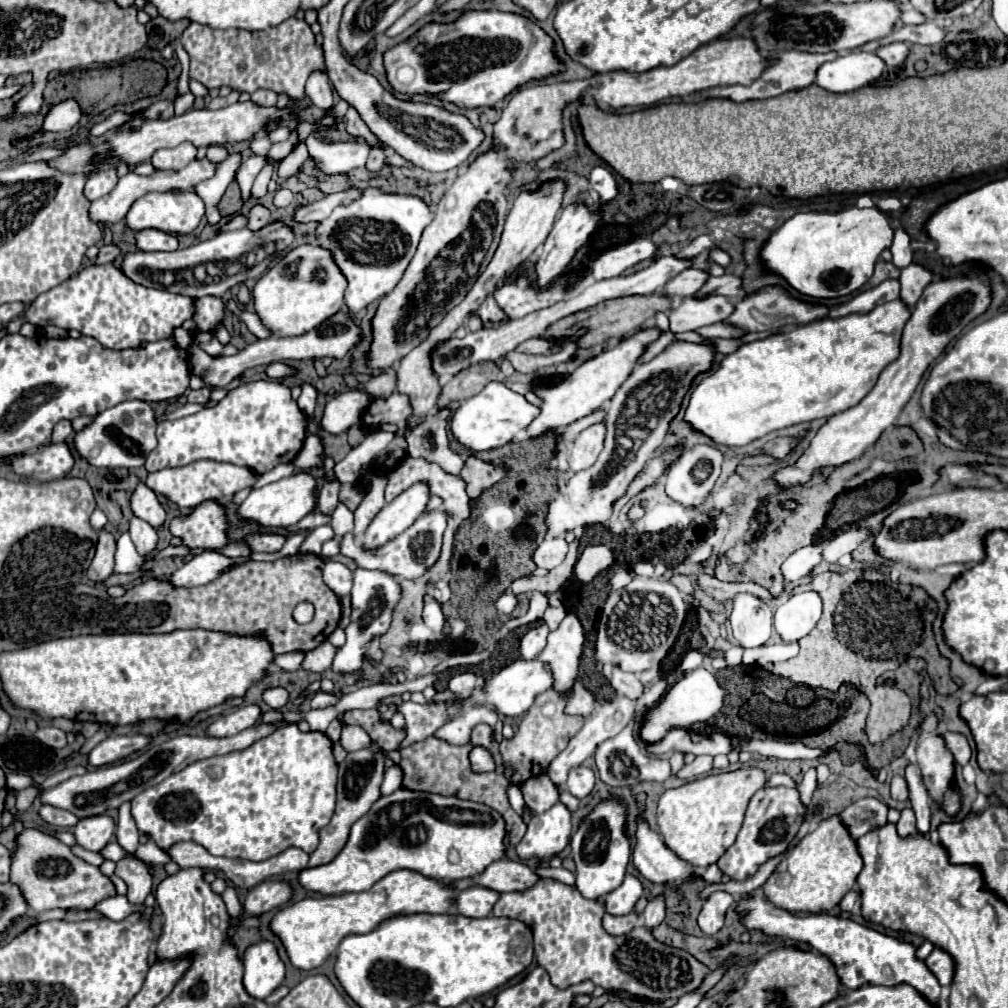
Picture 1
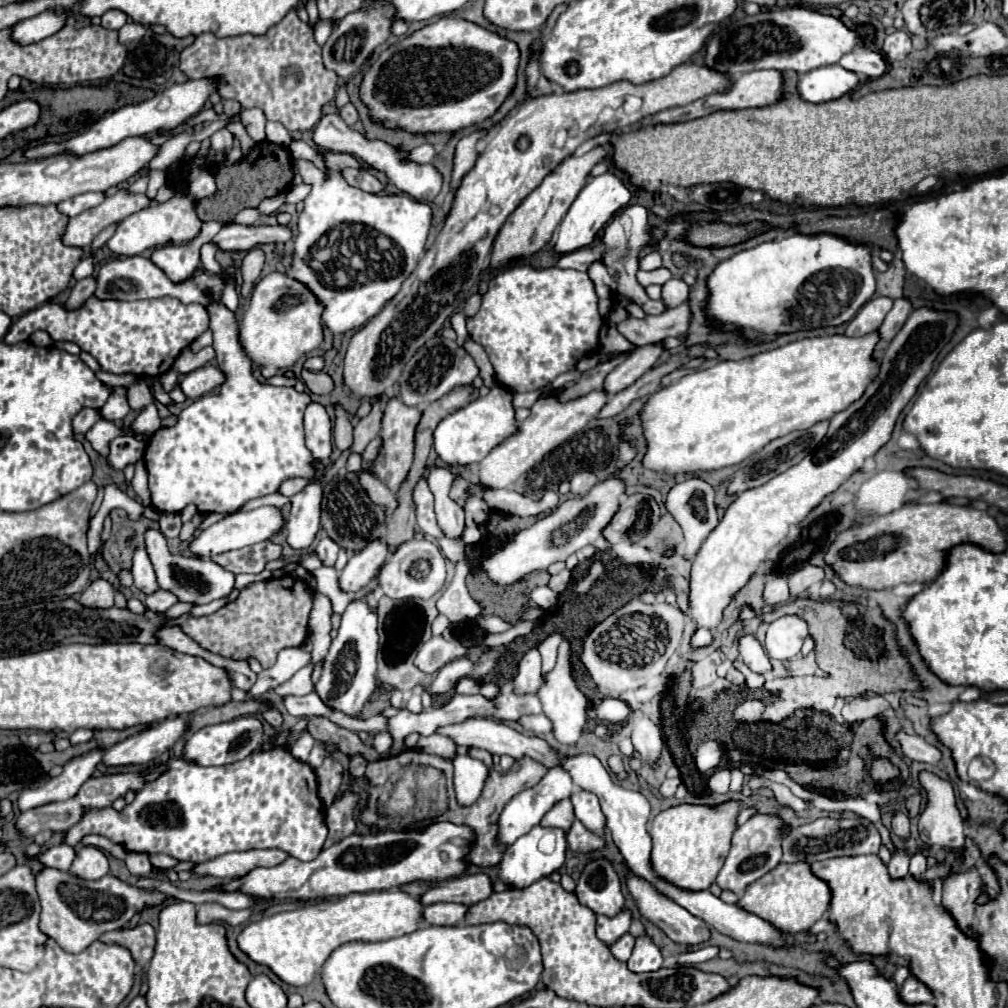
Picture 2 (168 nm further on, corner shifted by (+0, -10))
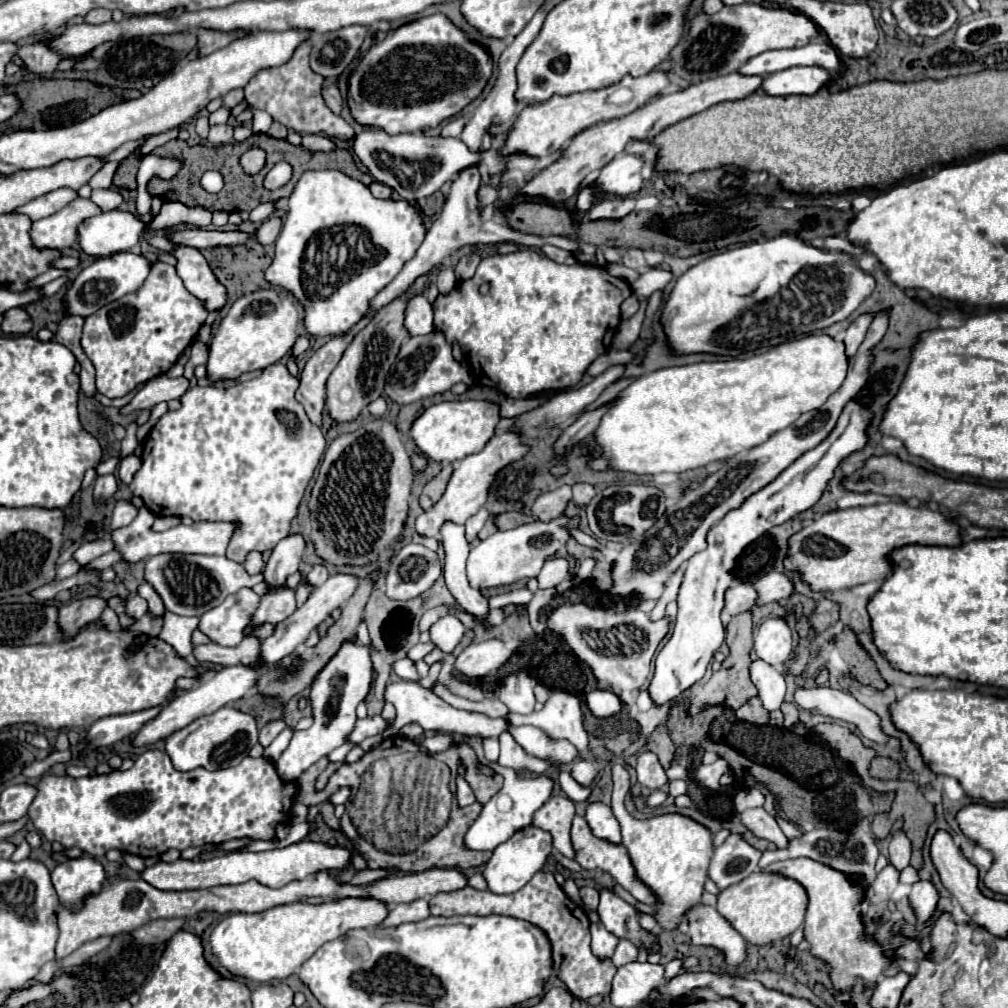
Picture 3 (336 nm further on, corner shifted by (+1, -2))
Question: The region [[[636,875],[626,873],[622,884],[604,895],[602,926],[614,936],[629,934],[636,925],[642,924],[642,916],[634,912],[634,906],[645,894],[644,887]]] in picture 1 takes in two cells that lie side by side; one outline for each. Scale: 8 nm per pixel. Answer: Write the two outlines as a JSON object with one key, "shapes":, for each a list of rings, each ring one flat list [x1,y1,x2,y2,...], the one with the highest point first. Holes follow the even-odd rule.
{"shapes":[[[626,873,622,884,603,896,605,901,604,912,614,916,622,916,634,911,635,904,645,894,644,887,638,879,636,875]],[[634,911,622,916,614,916,608,912,603,913,602,926,606,932,614,936,629,934,636,925,642,924,642,916]]]}

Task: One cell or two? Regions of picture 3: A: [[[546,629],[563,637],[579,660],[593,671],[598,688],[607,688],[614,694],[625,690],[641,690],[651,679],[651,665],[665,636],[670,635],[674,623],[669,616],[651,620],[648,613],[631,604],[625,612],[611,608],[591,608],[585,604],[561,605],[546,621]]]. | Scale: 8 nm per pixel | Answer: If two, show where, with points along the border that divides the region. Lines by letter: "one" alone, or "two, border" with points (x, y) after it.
A: one

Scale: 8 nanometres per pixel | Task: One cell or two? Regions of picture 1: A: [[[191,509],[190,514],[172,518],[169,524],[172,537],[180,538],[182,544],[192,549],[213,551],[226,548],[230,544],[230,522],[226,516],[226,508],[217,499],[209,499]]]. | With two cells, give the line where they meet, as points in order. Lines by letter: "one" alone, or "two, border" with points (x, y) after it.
A: one

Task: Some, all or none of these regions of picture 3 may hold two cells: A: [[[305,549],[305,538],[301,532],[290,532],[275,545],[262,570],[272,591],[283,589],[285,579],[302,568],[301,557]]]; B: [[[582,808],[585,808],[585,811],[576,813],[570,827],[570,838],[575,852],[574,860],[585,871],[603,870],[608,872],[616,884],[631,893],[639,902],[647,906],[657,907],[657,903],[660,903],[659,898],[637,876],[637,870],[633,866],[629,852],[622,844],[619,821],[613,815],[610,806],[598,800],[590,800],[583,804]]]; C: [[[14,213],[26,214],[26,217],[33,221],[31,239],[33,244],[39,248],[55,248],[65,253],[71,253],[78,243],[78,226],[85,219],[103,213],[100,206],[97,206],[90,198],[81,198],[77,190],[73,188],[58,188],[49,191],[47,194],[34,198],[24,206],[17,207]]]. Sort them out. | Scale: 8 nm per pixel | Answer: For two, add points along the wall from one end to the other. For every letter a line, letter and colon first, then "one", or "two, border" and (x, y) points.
A: one
B: two, border (582, 812), (588, 826), (598, 837), (615, 843), (621, 843)
C: two, border (79, 197), (74, 198), (56, 212), (33, 221)

